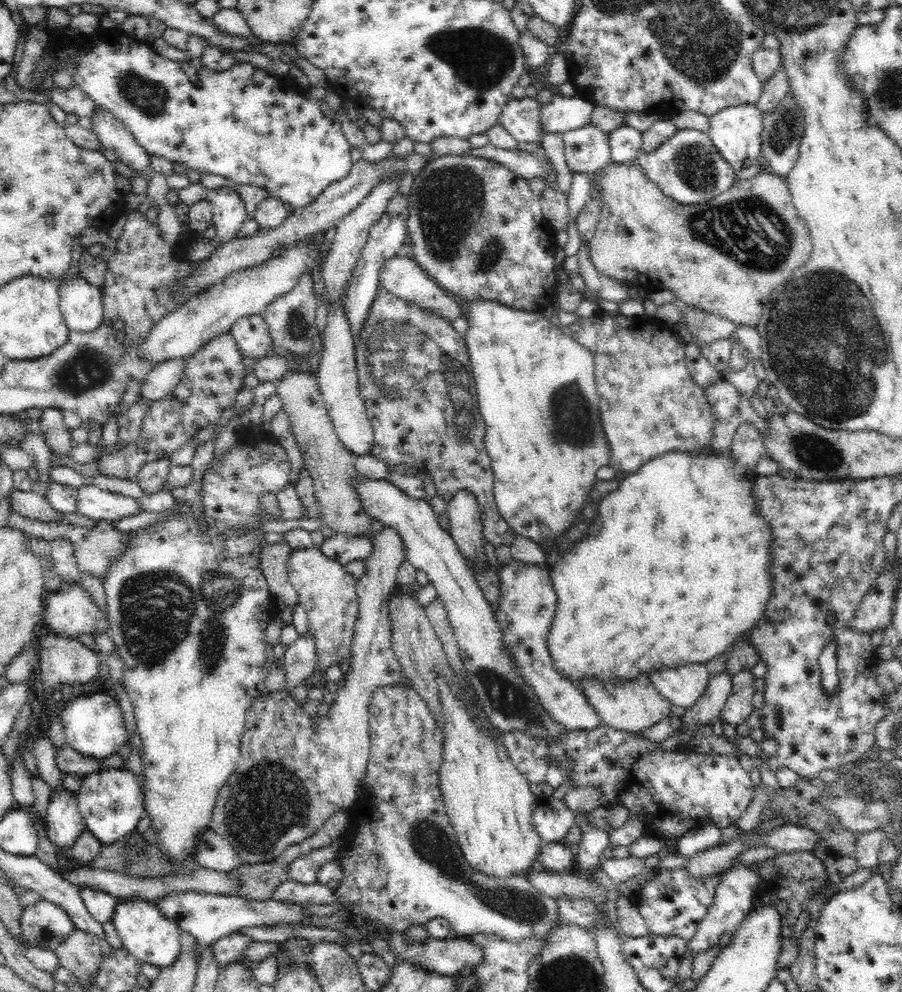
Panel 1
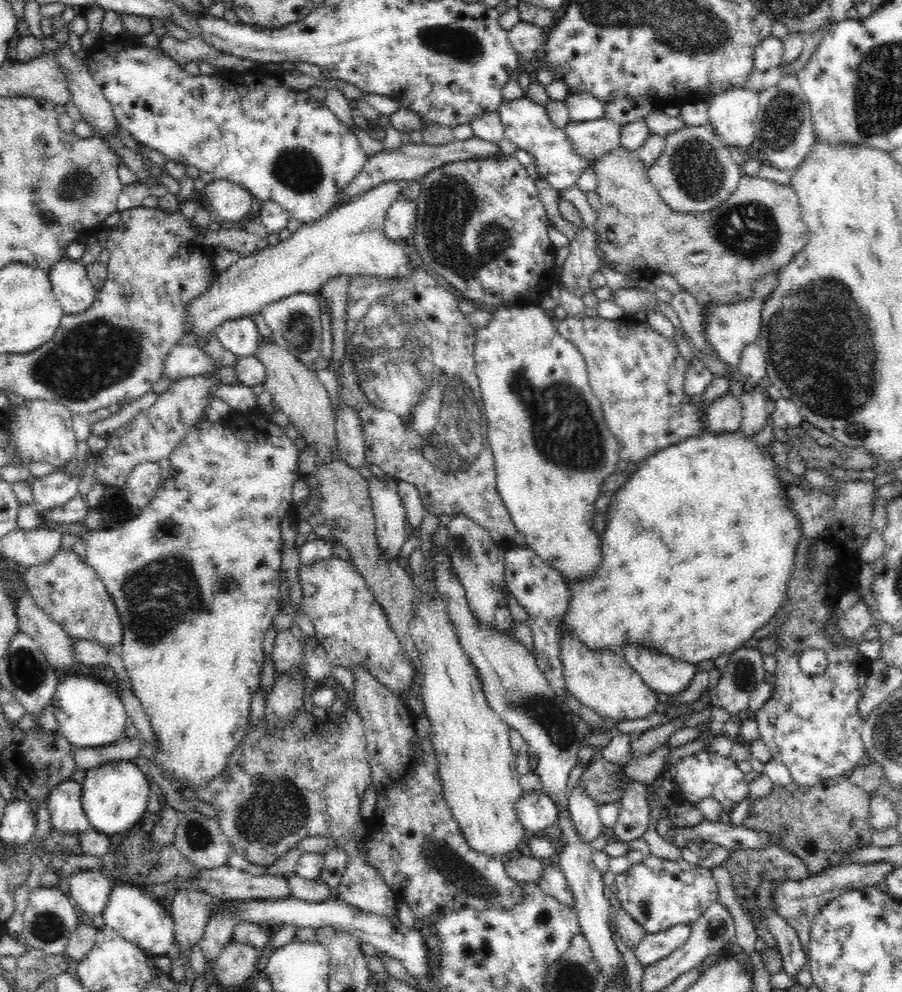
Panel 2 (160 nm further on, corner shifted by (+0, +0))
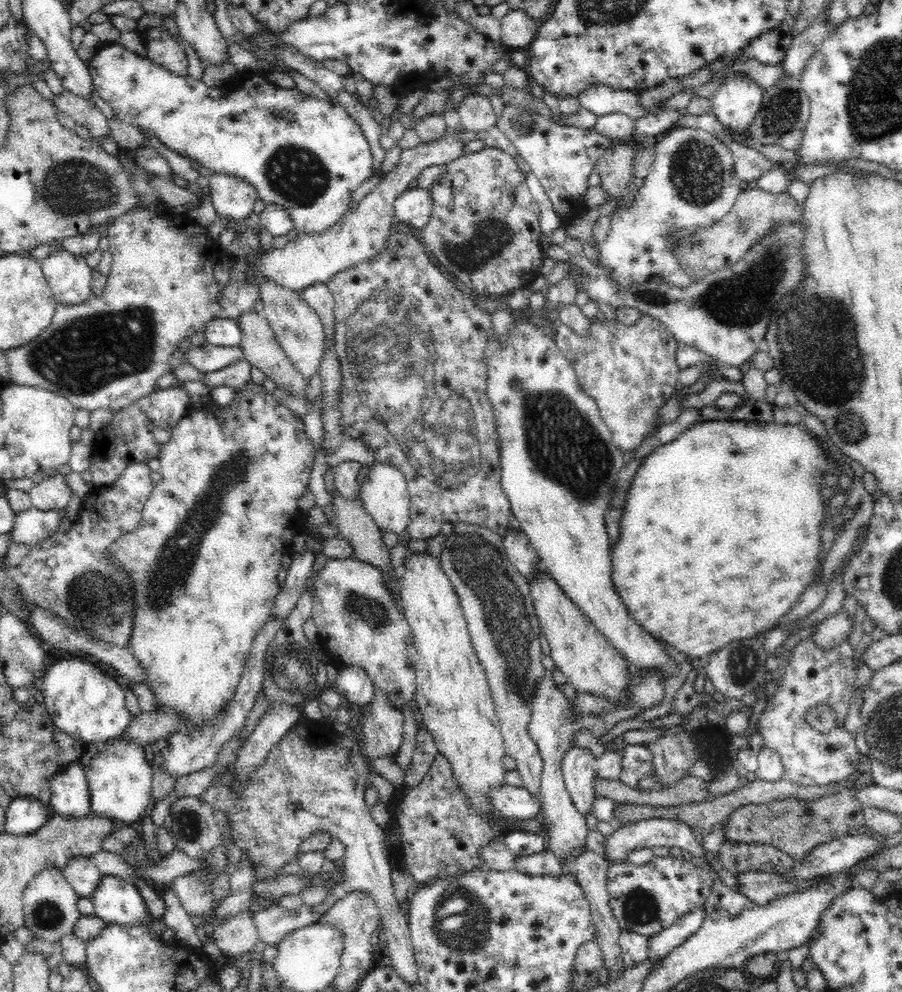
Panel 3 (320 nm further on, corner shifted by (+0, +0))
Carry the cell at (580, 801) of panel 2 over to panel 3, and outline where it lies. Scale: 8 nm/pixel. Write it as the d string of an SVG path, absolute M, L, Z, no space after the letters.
M570 746L561 760L563 779L575 808L582 816L592 812L597 757L590 749Z

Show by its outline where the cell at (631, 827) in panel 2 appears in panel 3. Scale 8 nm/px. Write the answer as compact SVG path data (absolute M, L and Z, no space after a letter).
M604 742L604 748L610 752L621 752L622 770L619 780L632 788L638 788L638 781L652 773L653 758L646 746L626 744L626 742Z

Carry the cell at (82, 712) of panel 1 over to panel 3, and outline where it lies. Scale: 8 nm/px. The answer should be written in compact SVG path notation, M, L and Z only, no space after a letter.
M60 658L49 663L44 676L45 710L57 728L85 744L120 738L133 720L126 709L125 691L116 680L101 672L94 662L81 658Z

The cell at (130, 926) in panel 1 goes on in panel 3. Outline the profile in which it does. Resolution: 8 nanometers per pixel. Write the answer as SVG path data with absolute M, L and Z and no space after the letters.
M101 875L91 902L95 915L108 924L138 925L148 916L148 907L136 886L121 877Z

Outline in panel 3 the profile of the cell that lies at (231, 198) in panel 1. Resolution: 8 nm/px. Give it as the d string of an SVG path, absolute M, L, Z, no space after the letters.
M214 173L210 178L208 187L218 216L244 221L253 213L254 203L259 200L254 186L236 175Z

